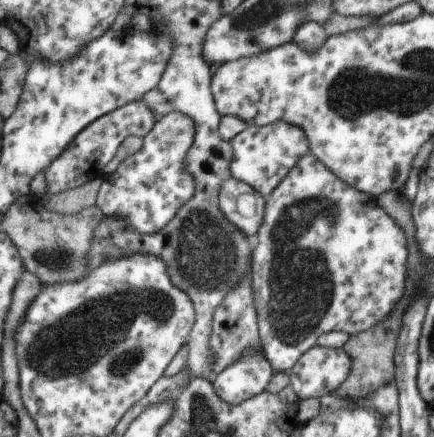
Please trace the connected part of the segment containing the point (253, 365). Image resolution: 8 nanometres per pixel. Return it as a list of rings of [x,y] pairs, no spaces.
[[[256,348],[246,351],[229,364],[213,381],[214,391],[230,405],[238,405],[266,390],[272,366]]]

